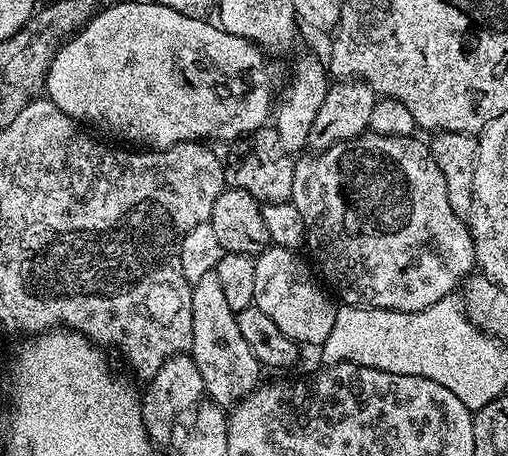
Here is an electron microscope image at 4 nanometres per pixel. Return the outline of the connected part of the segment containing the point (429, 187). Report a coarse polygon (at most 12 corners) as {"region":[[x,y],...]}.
{"region":[[427,143],[295,161],[290,201],[345,305],[420,312],[475,269]]}

